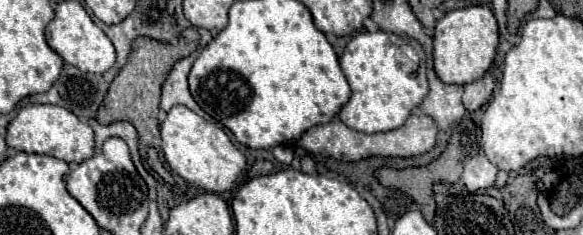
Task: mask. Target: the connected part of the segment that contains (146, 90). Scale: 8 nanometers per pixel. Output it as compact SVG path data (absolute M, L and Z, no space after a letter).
M189 27L187 31L183 31L185 35L181 35L177 45L171 43L161 43L149 37L137 37L133 41L133 49L129 55L129 61L125 67L121 67L121 71L117 73L117 77L113 79L107 97L103 99L103 105L99 107L99 123L101 125L109 125L115 121L129 121L137 127L139 131L139 149L141 155L147 157L147 149L161 147L161 137L159 137L159 101L161 101L161 83L165 83L165 75L169 75L169 67L173 67L173 63L177 59L187 57L189 53L193 53L199 47L199 33L195 27Z

